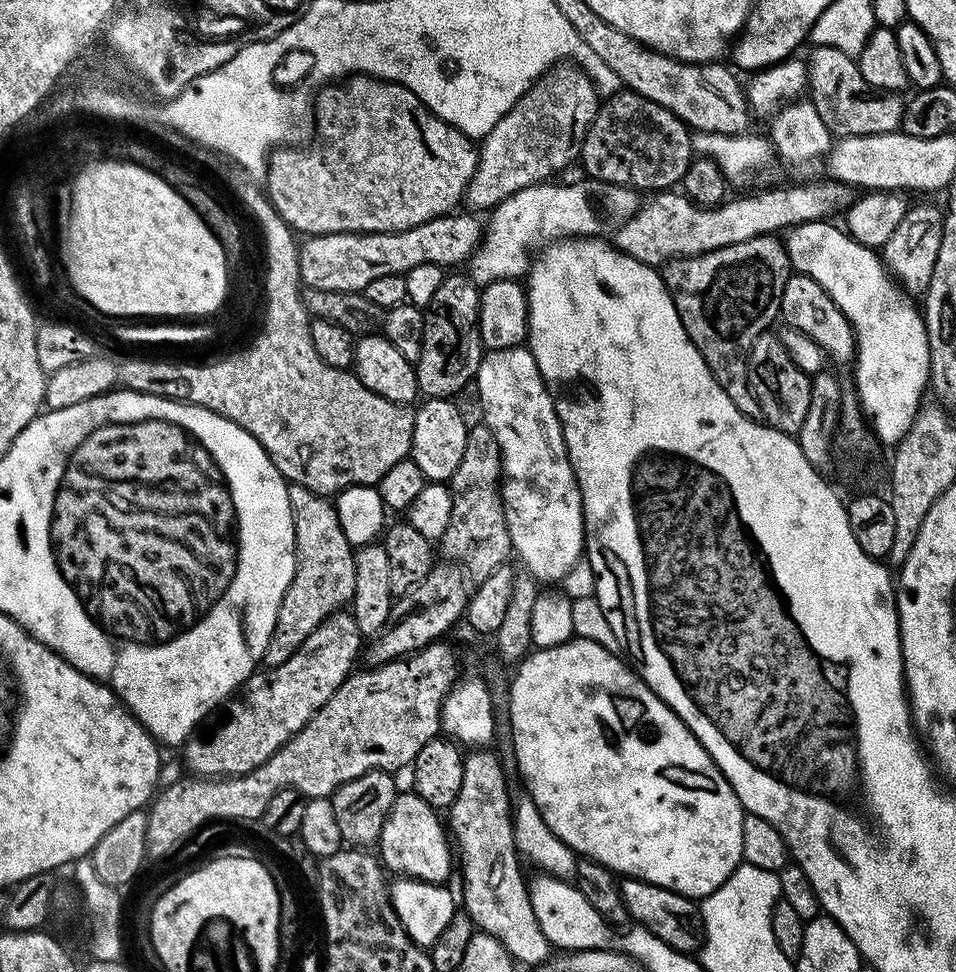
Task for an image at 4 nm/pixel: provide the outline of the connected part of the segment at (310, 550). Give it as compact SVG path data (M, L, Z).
M292 484L289 487L290 502L292 503L292 513L294 514L294 526L296 527L296 573L294 580L290 582L290 588L286 590L286 598L282 602L282 610L278 614L278 626L274 626L274 634L268 648L293 648L297 652L298 649L310 638L310 634L314 634L314 630L318 630L318 626L322 626L322 622L326 622L335 612L341 611L345 606L351 605L356 598L356 552L354 545L348 541L348 535L344 532L344 527L340 521L340 515L336 512L336 505L331 499L319 496L317 492L311 492L305 488L303 484Z

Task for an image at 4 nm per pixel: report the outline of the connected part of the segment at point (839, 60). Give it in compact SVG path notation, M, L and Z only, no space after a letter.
M813 47L811 51L812 57L806 60L810 100L833 137L885 136L901 131L906 105L903 95L870 86L870 82L862 78L859 63L842 50Z

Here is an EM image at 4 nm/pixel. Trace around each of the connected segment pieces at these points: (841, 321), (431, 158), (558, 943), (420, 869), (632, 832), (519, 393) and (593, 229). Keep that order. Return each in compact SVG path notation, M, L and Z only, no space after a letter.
M789 275L784 292L778 298L778 312L787 327L796 328L816 342L831 363L833 360L840 366L848 366L852 364L848 356L855 360L858 347L856 329L852 327L846 314L842 314L834 298L830 298L830 294L826 294L826 290L822 290L822 286L814 282L814 278Z
M357 74L347 81L348 92L344 86L328 86L323 89L320 97L314 100L314 124L320 127L320 132L328 141L321 146L320 152L295 152L295 147L288 146L283 150L276 150L268 162L268 174L266 177L267 195L272 205L281 218L288 223L297 233L305 237L333 236L334 234L346 234L355 232L367 234L369 232L405 232L414 230L426 222L438 219L439 216L447 216L455 213L459 204L465 203L468 195L468 187L474 178L474 174L480 165L480 154L477 145L463 136L458 129L450 126L444 120L439 120L428 107L420 101L410 90L406 90L401 84L390 84L387 80L378 80L363 74Z
M540 874L537 877L536 881L531 881L528 893L534 906L534 914L538 918L538 926L542 934L546 934L548 943L553 949L561 953L590 950L617 951L618 938L612 934L613 927L589 900L584 899L583 894L576 889L575 883L558 880L555 876L547 874Z
M415 791L397 795L392 809L384 823L384 829L378 841L379 859L385 869L400 872L406 878L425 880L428 884L447 885L452 876L452 852L448 849L450 836L446 824L440 821L441 813L430 807Z
M573 638L567 644L559 644L557 648L542 648L533 651L519 665L514 679L511 681L512 704L512 744L516 747L516 764L524 775L527 795L542 810L542 818L546 818L546 826L572 847L572 851L581 857L596 861L613 874L624 878L644 880L659 888L677 892L679 896L703 898L711 896L728 880L736 869L744 864L744 847L742 846L742 826L745 811L740 804L738 794L730 786L730 782L720 773L720 768L712 760L712 756L698 742L698 738L685 724L648 689L639 675L636 676L620 661L617 653L606 650L600 644L589 640Z
M524 346L504 348L501 352L489 351L480 364L474 388L480 391L480 404L484 407L483 423L494 434L504 463L504 513L515 555L520 555L523 567L537 582L563 581L586 552L586 502L580 493L580 482L566 446L564 425L556 413L553 393L540 373L540 363Z
M545 182L527 192L516 192L494 209L491 213L492 221L487 221L484 238L470 261L470 275L476 285L487 286L499 280L519 281L527 277L534 257L549 242L599 237L596 235L600 232L601 217L590 196L588 201L588 196L582 189L563 188L556 183Z

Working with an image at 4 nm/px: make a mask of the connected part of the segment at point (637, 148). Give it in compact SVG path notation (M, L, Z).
M621 90L603 101L584 139L580 160L602 184L617 184L637 193L659 194L683 185L694 159L694 136L676 115L636 92Z

